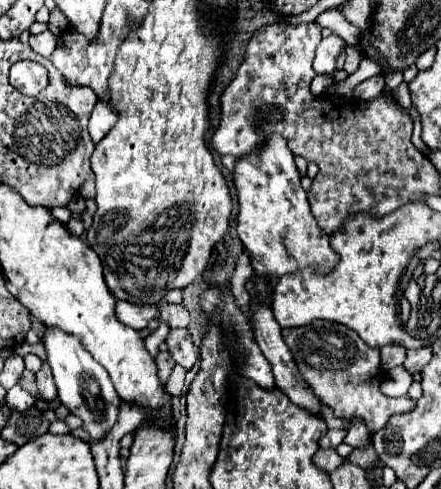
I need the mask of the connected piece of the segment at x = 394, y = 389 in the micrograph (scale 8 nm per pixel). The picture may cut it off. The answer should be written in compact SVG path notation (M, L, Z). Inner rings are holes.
M399 366L399 368L393 368L387 372L387 378L385 378L381 390L387 396L405 396L411 382L413 382L413 376L409 376L409 370L405 372L405 368Z

